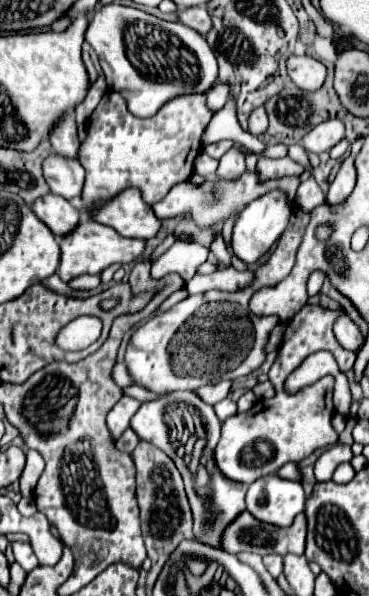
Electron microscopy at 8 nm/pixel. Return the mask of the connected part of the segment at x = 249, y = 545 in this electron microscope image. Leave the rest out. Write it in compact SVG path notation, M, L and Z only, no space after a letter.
M248 511L240 513L236 517L234 523L230 523L224 531L222 537L222 545L224 551L228 553L242 553L242 551L250 551L250 553L258 553L258 555L266 555L266 553L278 553L278 555L286 555L286 553L294 553L294 555L302 555L304 553L304 541L306 541L306 515L300 513L296 515L292 527L274 527L268 523L260 523L258 519L254 519Z

